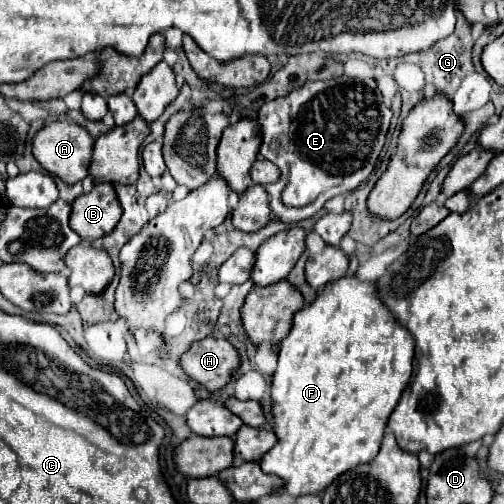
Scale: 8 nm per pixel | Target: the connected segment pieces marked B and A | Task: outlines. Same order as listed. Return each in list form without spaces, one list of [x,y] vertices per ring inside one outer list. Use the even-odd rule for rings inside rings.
[[[96,182],[88,194],[82,194],[72,204],[70,226],[84,240],[92,242],[114,230],[122,216],[120,202],[110,182]]]
[[[54,120],[46,122],[42,130],[36,132],[32,138],[32,154],[40,162],[44,170],[48,170],[52,176],[60,178],[66,184],[82,182],[88,176],[88,168],[92,162],[92,150],[94,150],[94,138],[88,134],[86,128],[74,122],[66,120]]]

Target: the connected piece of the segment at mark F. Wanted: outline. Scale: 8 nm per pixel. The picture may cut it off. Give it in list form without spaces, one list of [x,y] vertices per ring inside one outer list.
[[[340,278],[336,282],[332,282],[324,292],[320,292],[316,296],[316,300],[308,306],[304,306],[296,316],[294,316],[294,324],[292,324],[292,332],[282,340],[280,344],[280,354],[278,354],[278,368],[272,376],[272,386],[270,386],[270,398],[272,398],[272,416],[274,416],[274,434],[278,438],[276,446],[266,452],[260,458],[260,468],[266,474],[276,474],[278,478],[284,480],[284,486],[276,488],[278,494],[290,494],[294,498],[298,496],[320,496],[334,480],[336,476],[344,474],[344,470],[352,470],[352,466],[360,466],[360,464],[368,464],[372,462],[372,458],[378,454],[380,450],[380,442],[384,436],[384,428],[388,422],[388,416],[392,414],[394,406],[400,400],[402,390],[408,386],[410,376],[412,376],[412,358],[414,358],[414,338],[410,336],[410,332],[406,328],[402,328],[392,314],[386,310],[386,306],[378,300],[376,296],[376,288],[372,282],[358,282],[356,278]]]

